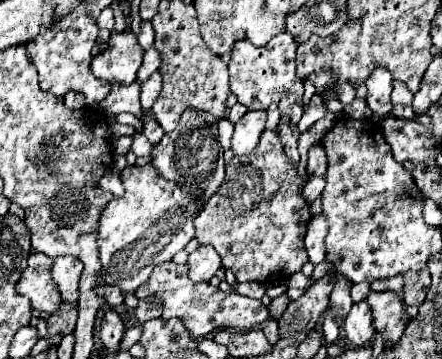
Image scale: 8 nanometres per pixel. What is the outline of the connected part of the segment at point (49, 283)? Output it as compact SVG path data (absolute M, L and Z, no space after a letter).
M33 253L29 257L27 269L23 271L17 283L17 291L31 299L33 309L47 315L59 311L61 307L61 295L57 283L51 277L51 265L53 265L51 257L43 253Z

